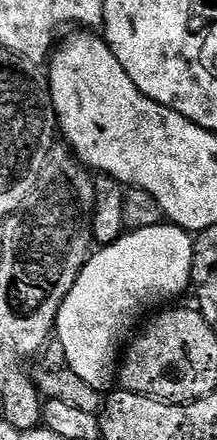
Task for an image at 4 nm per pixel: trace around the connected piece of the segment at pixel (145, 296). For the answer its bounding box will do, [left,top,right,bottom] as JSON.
[56,223,195,390]

